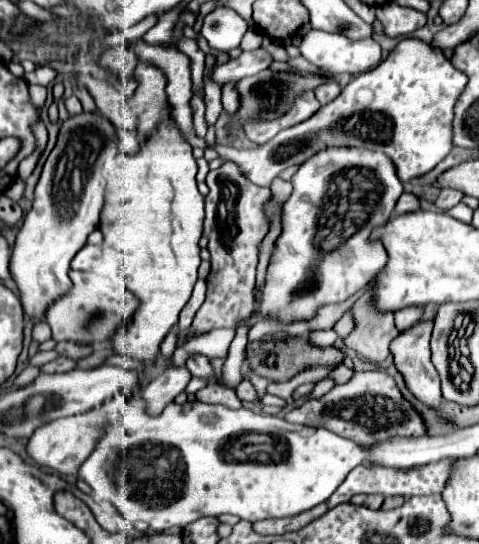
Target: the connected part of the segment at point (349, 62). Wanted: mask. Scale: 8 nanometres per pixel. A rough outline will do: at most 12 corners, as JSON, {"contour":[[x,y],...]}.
{"contour":[[312,30],[300,52],[318,68],[360,74],[376,68],[376,40]]}

